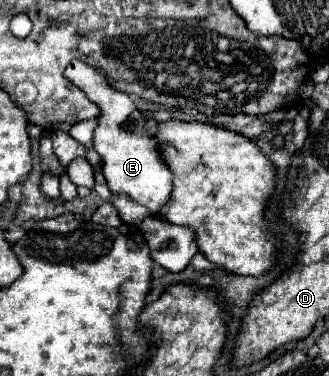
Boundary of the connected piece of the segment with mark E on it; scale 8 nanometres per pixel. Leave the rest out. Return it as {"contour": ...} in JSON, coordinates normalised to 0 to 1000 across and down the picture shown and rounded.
{"contour":[[[222,160],[198,181],[198,207],[210,207],[228,229],[240,229],[277,271],[307,287],[301,335],[289,340],[283,362],[283,399],[307,410],[313,463],[337,516],[380,516],[416,543],[441,548],[453,564],[477,569],[495,548],[514,543],[526,511],[526,468],[508,436],[489,420],[483,378],[471,362],[441,356],[441,319],[422,287],[404,277],[392,250],[343,239],[289,181],[264,176],[246,160]]]}

